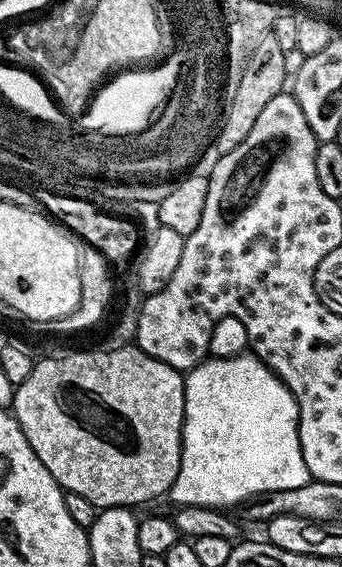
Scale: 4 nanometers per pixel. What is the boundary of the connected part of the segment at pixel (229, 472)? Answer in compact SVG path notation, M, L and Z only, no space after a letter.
M244 354L233 358L221 358L216 360L208 358L201 364L195 365L186 373L183 389L185 390L185 410L183 411L183 449L181 450L181 466L177 478L173 482L169 496L175 499L176 505L196 504L202 508L217 508L231 510L231 507L242 505L253 496L259 496L262 492L273 490L297 490L297 486L305 486L310 482L309 466L305 466L305 458L301 454L301 442L299 441L299 407L290 390L283 385L278 376L271 369L259 361L254 354Z

